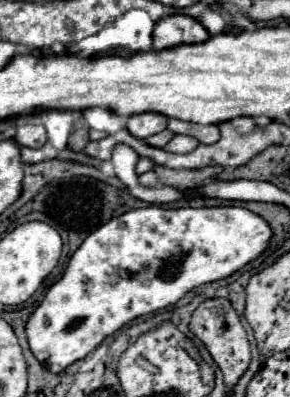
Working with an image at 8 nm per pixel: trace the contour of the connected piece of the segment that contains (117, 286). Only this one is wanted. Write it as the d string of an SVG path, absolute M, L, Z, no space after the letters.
M152 205L144 209L132 209L98 227L70 257L66 273L48 289L44 301L36 307L26 325L30 349L42 365L50 363L52 373L60 373L74 361L84 359L104 341L104 337L112 335L128 321L168 307L204 283L230 277L244 265L264 255L268 245L270 225L260 215L244 207L166 209Z

